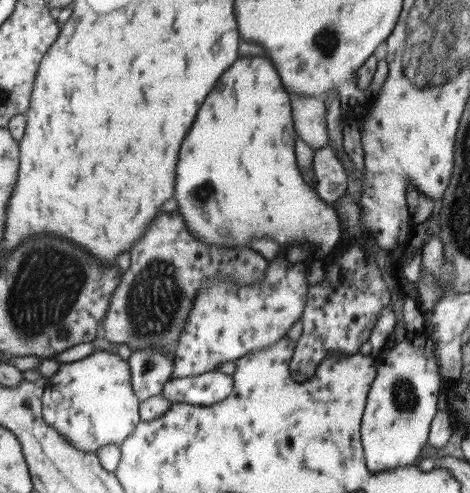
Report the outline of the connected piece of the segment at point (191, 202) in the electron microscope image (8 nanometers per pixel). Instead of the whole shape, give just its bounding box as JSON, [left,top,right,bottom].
[173,57,342,259]

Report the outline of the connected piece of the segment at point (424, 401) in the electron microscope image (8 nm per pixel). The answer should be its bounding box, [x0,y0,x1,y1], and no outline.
[360,326,444,471]

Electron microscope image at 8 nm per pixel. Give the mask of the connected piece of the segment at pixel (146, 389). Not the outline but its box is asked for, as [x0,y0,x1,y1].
[127,346,172,403]

